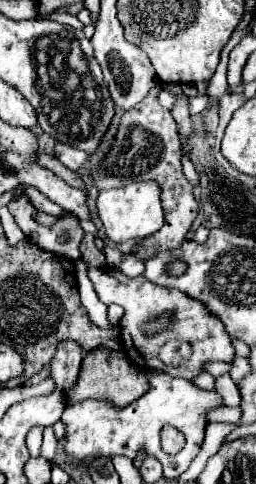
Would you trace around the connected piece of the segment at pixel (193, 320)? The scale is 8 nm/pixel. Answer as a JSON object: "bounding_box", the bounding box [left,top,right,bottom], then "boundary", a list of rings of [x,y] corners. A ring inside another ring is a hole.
{"bounding_box":[87,267,235,379],"boundary":[[[87,267],[87,275],[91,283],[95,285],[95,291],[99,299],[105,305],[121,305],[125,309],[123,321],[119,323],[121,327],[121,341],[123,341],[123,351],[131,361],[141,363],[145,369],[161,369],[169,373],[171,377],[183,377],[183,379],[193,379],[195,375],[201,373],[203,363],[207,361],[225,361],[231,363],[235,357],[235,349],[231,345],[231,337],[225,331],[225,325],[207,311],[207,307],[177,291],[177,289],[167,289],[159,287],[145,277],[125,277],[121,271],[115,269],[99,269],[99,267]],[[161,313],[171,313],[173,323],[169,329],[159,331],[159,335],[145,335],[143,333],[143,323],[159,317]]]}

